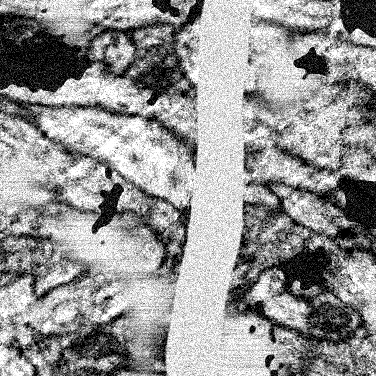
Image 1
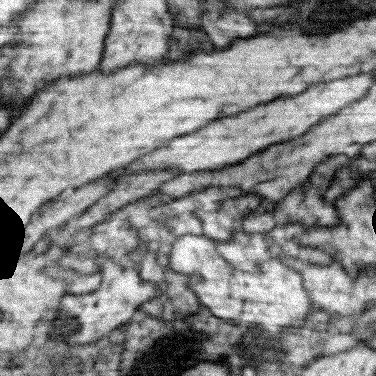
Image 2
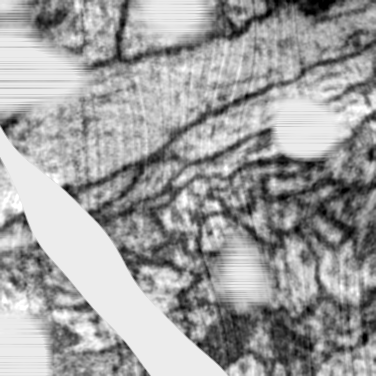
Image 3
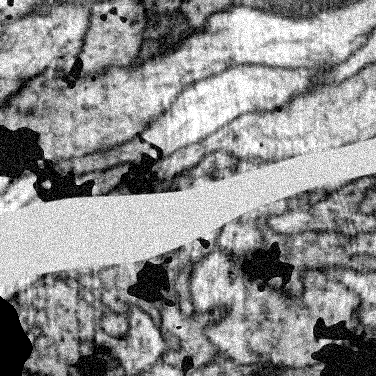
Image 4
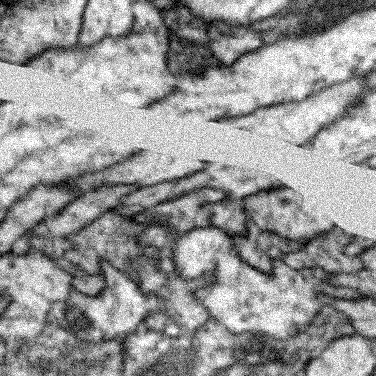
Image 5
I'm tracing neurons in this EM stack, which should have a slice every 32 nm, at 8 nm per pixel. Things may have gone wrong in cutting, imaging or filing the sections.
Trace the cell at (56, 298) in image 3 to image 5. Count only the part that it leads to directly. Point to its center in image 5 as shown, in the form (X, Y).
(88, 285)

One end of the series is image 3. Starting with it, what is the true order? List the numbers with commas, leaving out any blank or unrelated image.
3, 2, 5, 4, 1

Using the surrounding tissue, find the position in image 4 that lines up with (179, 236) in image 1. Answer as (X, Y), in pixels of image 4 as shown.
(175, 266)

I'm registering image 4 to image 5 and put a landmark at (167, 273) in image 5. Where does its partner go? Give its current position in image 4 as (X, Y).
(181, 309)

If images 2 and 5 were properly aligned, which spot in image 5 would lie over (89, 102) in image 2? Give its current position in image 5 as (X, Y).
(73, 68)

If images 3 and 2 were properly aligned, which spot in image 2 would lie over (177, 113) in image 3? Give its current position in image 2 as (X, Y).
(170, 121)

